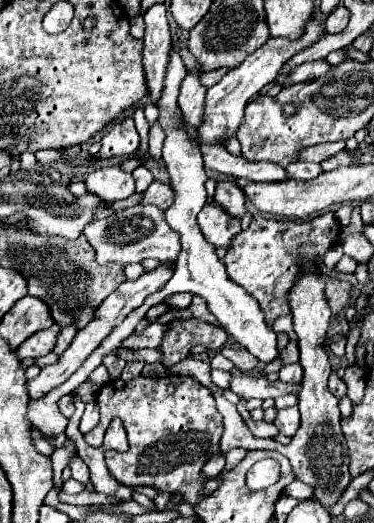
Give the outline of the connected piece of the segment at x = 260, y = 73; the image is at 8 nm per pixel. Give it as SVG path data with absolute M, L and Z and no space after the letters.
M314 18L314 20L310 20L310 24L306 24L306 32L302 32L302 36L298 40L268 38L262 48L258 48L256 52L246 56L246 60L242 64L238 64L238 68L230 70L216 86L208 88L206 102L204 102L204 118L202 118L202 124L198 126L198 134L204 138L204 142L220 144L222 136L236 134L236 130L244 118L244 108L250 102L250 98L256 96L260 92L260 88L270 84L280 74L282 64L286 64L286 60L290 60L290 56L316 44L324 34L326 34L324 24Z

